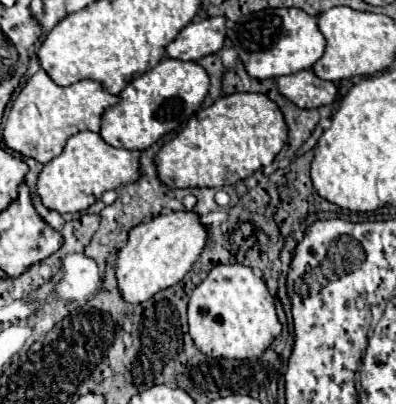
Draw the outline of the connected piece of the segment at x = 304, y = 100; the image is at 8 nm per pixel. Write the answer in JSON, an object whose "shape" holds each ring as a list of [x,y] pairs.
{"shape":[[[298,71],[276,79],[280,95],[288,97],[300,109],[316,109],[330,105],[336,97],[336,85],[332,81],[318,79],[312,71]]]}

